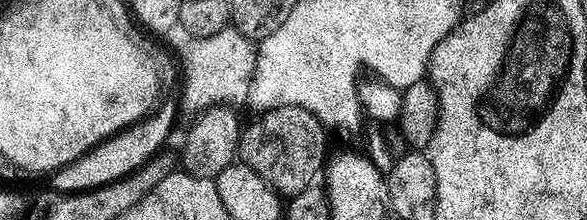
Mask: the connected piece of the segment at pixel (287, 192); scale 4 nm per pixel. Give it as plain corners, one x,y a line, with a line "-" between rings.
276,108
260,113
240,129
237,153
240,163
251,166
255,174
282,198
291,198
314,187
313,180
322,175
325,156
326,125
302,108

